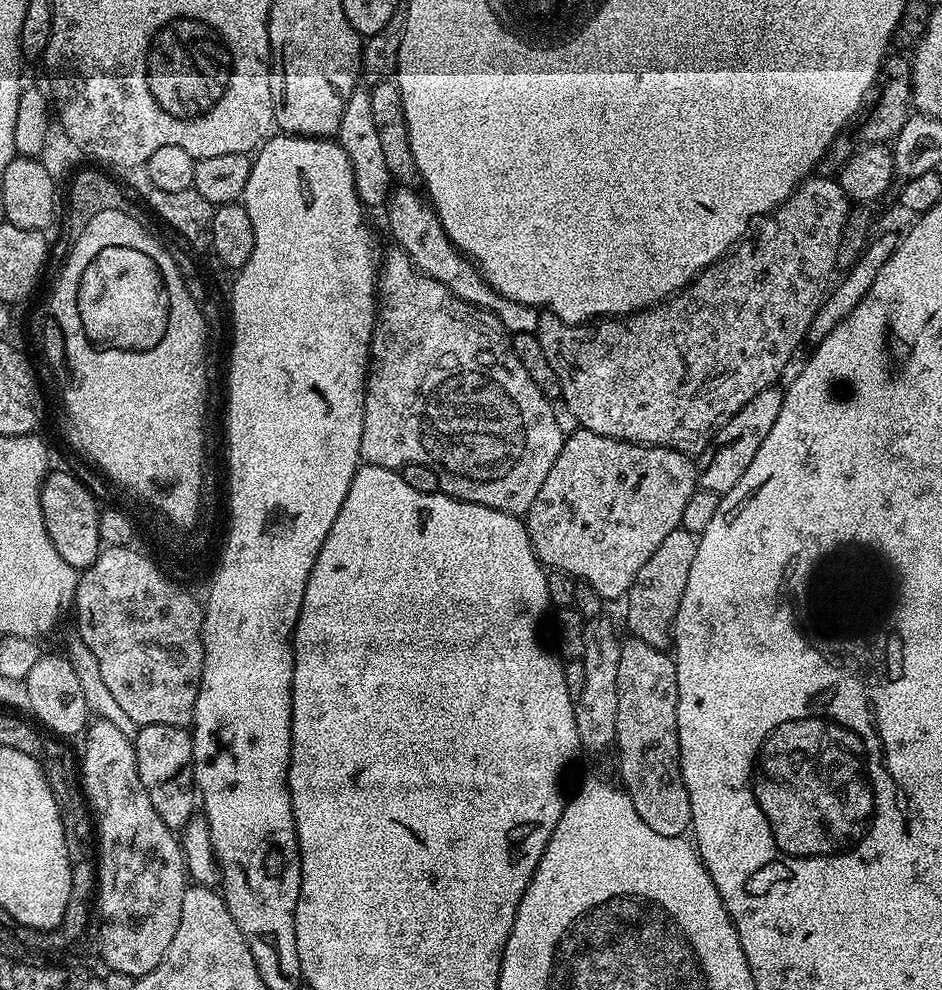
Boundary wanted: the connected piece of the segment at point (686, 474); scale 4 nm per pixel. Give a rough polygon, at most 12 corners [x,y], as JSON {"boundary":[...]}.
{"boundary":[[585,428],[526,513],[545,569],[605,602],[698,491],[683,452]]}

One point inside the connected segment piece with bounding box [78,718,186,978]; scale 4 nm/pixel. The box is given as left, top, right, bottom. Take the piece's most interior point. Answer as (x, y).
(143, 874)

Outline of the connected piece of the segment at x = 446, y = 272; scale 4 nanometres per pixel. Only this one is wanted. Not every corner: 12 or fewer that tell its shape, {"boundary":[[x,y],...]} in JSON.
{"boundary":[[412,186],[386,203],[395,247],[419,272],[495,314],[536,333],[540,312],[498,294],[452,245]]}

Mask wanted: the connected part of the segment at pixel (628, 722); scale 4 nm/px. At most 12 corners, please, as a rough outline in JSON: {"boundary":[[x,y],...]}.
{"boundary":[[665,649],[618,658],[620,780],[654,834],[692,827],[678,678]]}

